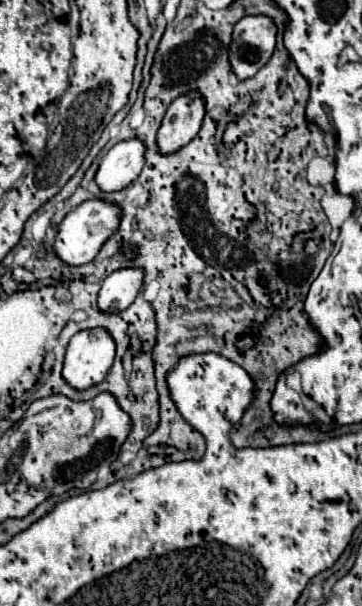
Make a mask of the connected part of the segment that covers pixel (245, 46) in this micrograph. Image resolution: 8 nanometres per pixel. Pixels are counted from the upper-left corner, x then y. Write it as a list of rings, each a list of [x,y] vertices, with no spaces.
[[[245,16],[235,24],[229,64],[237,80],[255,76],[269,62],[275,50],[275,34],[275,24],[265,16]]]

